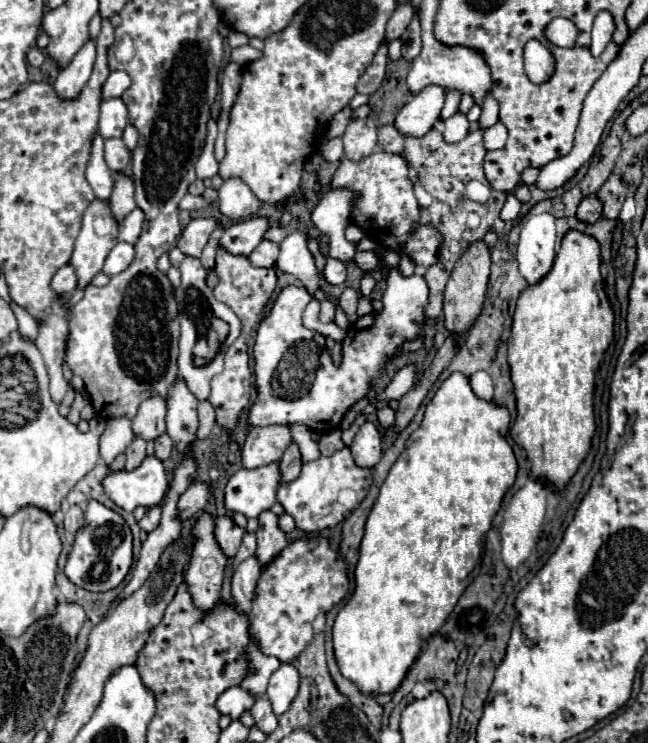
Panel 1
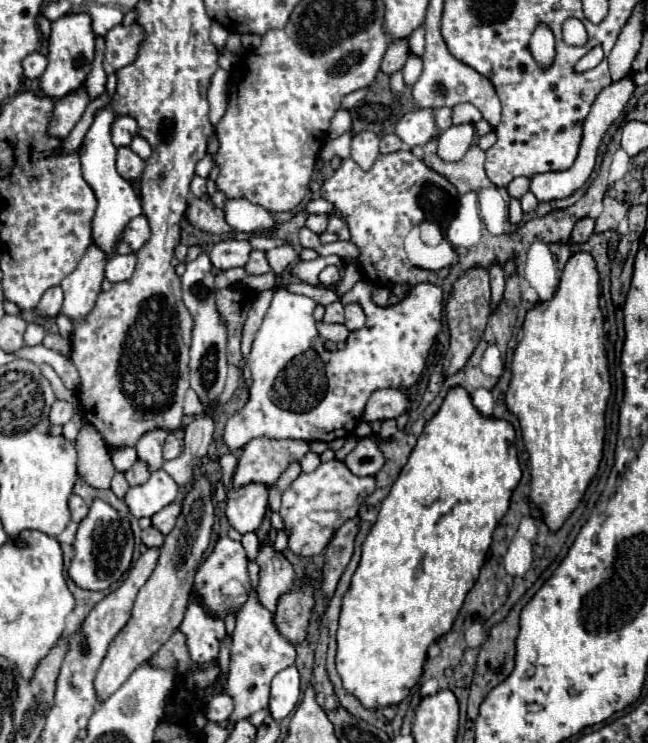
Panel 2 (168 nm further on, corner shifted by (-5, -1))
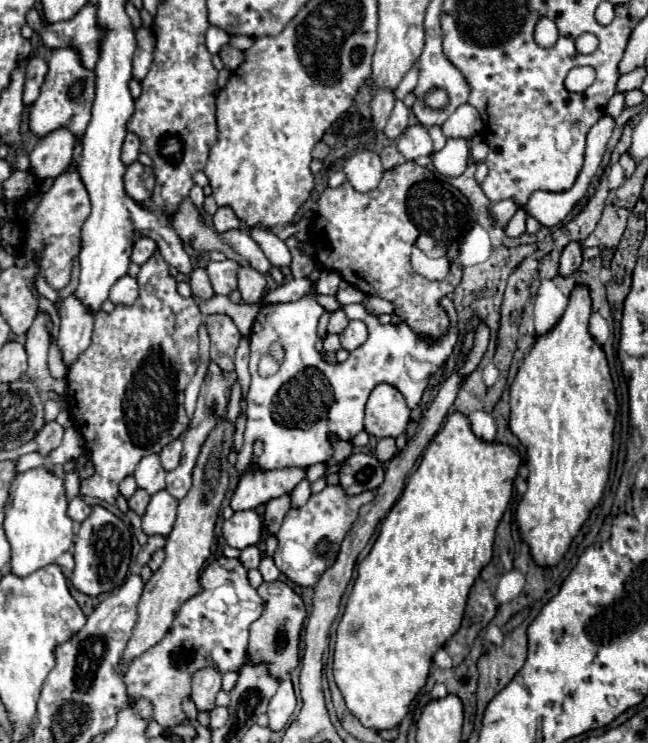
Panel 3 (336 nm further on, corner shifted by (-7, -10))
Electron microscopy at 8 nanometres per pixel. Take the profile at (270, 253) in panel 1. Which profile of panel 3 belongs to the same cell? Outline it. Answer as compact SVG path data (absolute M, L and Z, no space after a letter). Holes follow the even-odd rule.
M241 266L239 268L239 292L243 296L243 302L247 304L257 302L263 296L263 290L265 290L265 276L251 266Z

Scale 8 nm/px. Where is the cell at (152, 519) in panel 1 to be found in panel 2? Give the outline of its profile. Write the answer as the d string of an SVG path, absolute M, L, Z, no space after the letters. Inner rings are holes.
M153 527L145 529L143 535L141 535L141 541L143 541L145 547L161 547L163 539L165 539L165 537L163 537L159 531L153 531Z

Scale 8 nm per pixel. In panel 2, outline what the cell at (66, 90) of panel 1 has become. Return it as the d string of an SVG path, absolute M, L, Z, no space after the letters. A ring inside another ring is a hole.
M85 89L69 93L65 99L59 99L53 107L53 117L49 121L47 133L51 137L65 139L71 133L71 129L77 125L81 115L85 113L87 103L89 103L89 97Z

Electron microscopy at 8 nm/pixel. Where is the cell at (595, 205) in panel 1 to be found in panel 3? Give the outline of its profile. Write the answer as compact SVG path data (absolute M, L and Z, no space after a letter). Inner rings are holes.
M569 242L565 246L565 250L561 254L561 264L559 264L559 272L563 276L573 274L581 266L581 262L583 262L583 254L581 252L583 252L583 248L581 248L579 242Z

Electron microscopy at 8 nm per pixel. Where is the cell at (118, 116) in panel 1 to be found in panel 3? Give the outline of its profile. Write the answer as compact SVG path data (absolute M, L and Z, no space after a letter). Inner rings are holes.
M129 132L129 134L127 134L127 138L125 138L125 142L123 142L121 160L123 160L123 164L127 166L127 164L135 162L135 160L137 160L137 156L139 156L139 138L137 138L133 132Z

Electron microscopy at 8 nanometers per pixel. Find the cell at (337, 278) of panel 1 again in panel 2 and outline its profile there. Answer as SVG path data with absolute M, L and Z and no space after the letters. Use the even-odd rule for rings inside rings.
M325 267L319 273L319 281L323 285L335 285L335 283L339 283L339 279L341 279L341 275L339 275L339 269L337 267Z

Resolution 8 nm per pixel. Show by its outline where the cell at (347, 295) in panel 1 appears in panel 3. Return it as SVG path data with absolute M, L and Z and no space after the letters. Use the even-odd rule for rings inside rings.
M351 320L349 326L339 334L339 338L341 338L341 346L345 350L351 352L351 350L359 348L367 340L367 326L365 326L365 322Z

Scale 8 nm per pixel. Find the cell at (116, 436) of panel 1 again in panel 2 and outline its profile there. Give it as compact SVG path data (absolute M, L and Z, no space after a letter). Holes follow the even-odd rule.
M125 447L125 451L115 451L115 453L113 453L113 457L111 457L111 461L113 461L115 471L125 473L125 471L127 471L127 469L131 469L131 467L133 467L133 463L137 461L137 453L135 453L135 449L133 449L133 447Z

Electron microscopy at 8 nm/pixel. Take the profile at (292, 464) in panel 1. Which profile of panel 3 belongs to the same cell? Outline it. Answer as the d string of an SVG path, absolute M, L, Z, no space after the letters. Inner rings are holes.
M281 496L281 498L275 498L275 500L271 500L267 504L265 518L263 518L267 532L277 534L277 530L279 530L281 522L283 522L285 514L289 512L289 508L291 508L291 496Z

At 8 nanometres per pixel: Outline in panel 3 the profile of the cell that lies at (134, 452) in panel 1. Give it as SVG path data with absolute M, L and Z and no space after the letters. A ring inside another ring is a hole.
M137 488L135 494L129 498L129 508L141 516L141 514L145 512L147 504L149 504L149 498L151 498L151 496L149 496L147 492L143 492L143 488Z

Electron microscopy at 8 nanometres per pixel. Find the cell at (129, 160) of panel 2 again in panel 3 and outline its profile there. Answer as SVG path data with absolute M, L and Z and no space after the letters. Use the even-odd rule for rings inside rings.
M133 162L127 166L125 190L135 202L141 204L141 202L149 200L153 194L153 186L155 186L155 176L153 176L151 168L147 168L139 162Z

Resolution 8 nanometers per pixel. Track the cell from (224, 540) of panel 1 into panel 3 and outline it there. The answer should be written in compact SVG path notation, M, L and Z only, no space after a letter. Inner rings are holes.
M219 558L217 562L209 564L203 570L203 574L199 576L199 584L201 584L201 592L195 594L193 598L189 598L177 610L173 626L167 632L167 636L159 644L149 648L143 656L135 658L123 678L125 686L127 686L127 694L131 698L145 696L151 700L151 704L153 704L151 720L159 722L161 726L177 726L181 720L187 718L181 712L181 702L191 694L191 676L197 670L201 670L205 666L215 666L221 672L239 670L239 666L243 664L245 654L247 654L249 626L253 620L257 620L261 616L261 610L263 610L263 600L257 594L257 590L251 588L251 584L247 580L247 570L243 568L239 558Z

